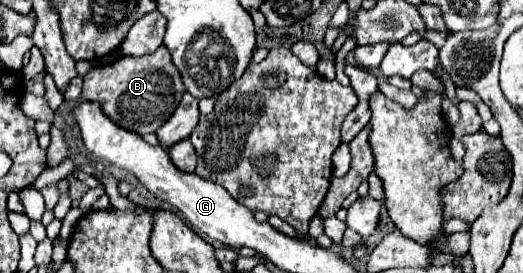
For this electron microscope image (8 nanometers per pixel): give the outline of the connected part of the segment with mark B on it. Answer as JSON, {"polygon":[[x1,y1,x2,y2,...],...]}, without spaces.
{"polygon":[[165,45,149,55,121,57,109,65,95,67,83,79,85,83,81,97,103,103,103,111,107,111,115,123,131,131,139,131,139,135,155,133,171,117,185,93,181,73]]}

